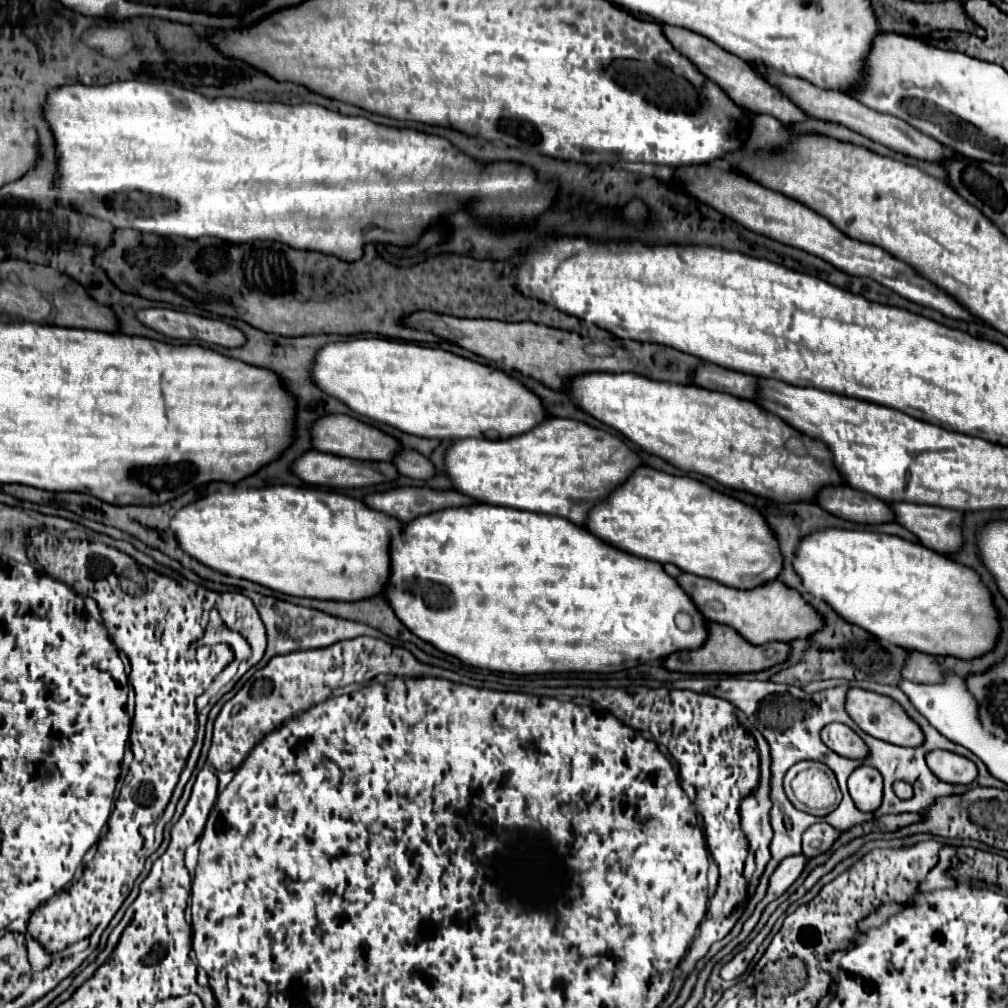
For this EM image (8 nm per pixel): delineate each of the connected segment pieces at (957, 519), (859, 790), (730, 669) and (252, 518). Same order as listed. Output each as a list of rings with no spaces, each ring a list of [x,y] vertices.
[[[889,503],[895,509],[895,521],[919,537],[921,545],[937,553],[953,553],[961,547],[961,513],[943,507],[919,505],[919,503]]]
[[[859,765],[849,777],[849,793],[861,811],[875,811],[883,797],[883,777],[871,765]]]
[[[707,623],[707,641],[699,649],[685,649],[679,653],[671,653],[665,661],[663,667],[669,671],[679,671],[679,673],[749,673],[749,671],[761,671],[767,667],[773,667],[777,663],[783,663],[789,655],[789,645],[787,643],[767,643],[767,645],[751,645],[747,643],[739,633],[735,633],[731,627],[721,625],[721,623]]]
[[[275,485],[209,493],[207,497],[177,509],[169,519],[169,529],[183,553],[223,575],[247,579],[295,597],[359,601],[373,597],[383,589],[383,583],[389,577],[389,543],[399,533],[401,523],[335,491]]]

